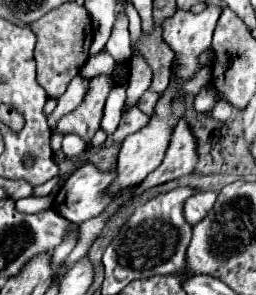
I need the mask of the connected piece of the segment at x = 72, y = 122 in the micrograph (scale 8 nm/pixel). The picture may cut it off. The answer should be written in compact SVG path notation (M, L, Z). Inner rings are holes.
M112 76L92 78L82 104L76 110L72 110L72 112L63 116L53 131L62 134L78 134L86 142L90 142L90 138L100 128L104 104L106 104L106 98L108 98L108 92L112 90L112 86L114 86Z

